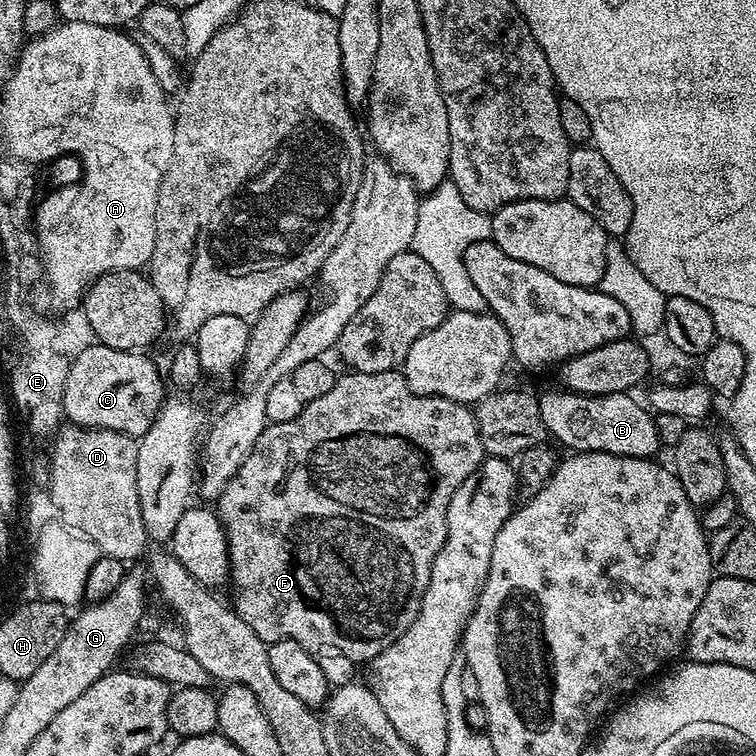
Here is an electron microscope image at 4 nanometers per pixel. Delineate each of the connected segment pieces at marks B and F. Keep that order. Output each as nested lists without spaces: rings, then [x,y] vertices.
[[[559,390],[560,392],[548,392],[539,397],[542,410],[542,422],[545,433],[552,436],[560,444],[565,444],[568,450],[578,452],[601,452],[602,454],[614,454],[626,458],[642,458],[647,460],[655,457],[656,451],[662,448],[656,429],[656,421],[653,413],[643,403],[635,400],[635,395],[627,392],[615,392],[605,396],[583,396],[577,392]]]
[[[348,370],[345,373],[345,376],[344,373],[337,375],[334,386],[326,394],[322,394],[322,398],[314,398],[307,401],[302,414],[298,414],[298,418],[290,418],[290,422],[278,422],[277,424],[267,425],[263,434],[254,444],[254,448],[250,450],[249,456],[242,461],[238,474],[234,474],[234,478],[230,478],[226,490],[222,490],[218,501],[218,515],[220,525],[224,527],[226,542],[228,543],[230,584],[231,587],[236,587],[234,607],[242,618],[242,622],[246,622],[246,626],[250,626],[250,630],[254,630],[254,634],[258,634],[258,638],[262,638],[267,645],[279,640],[293,640],[313,654],[320,654],[323,648],[333,648],[334,651],[341,652],[342,655],[349,656],[352,660],[367,662],[373,660],[378,654],[382,654],[382,650],[386,650],[386,646],[393,644],[408,629],[410,622],[414,622],[414,618],[422,606],[422,594],[426,594],[426,586],[430,582],[430,570],[434,566],[434,558],[438,554],[438,550],[442,550],[442,546],[446,542],[446,514],[450,506],[450,498],[454,498],[454,490],[458,490],[458,486],[462,486],[462,482],[466,482],[466,478],[470,478],[470,474],[474,474],[474,470],[480,468],[480,463],[485,460],[486,453],[482,446],[482,438],[478,434],[475,411],[469,405],[459,404],[450,398],[442,398],[441,396],[414,394],[406,382],[403,371],[400,370],[379,372],[378,374],[366,374],[365,372]]]

